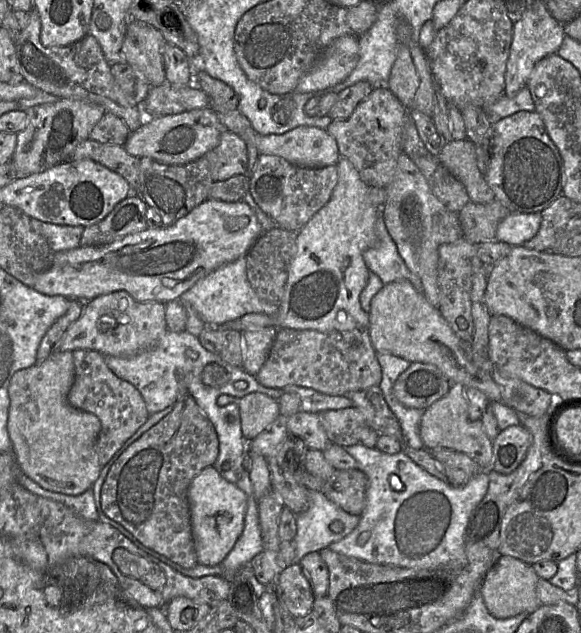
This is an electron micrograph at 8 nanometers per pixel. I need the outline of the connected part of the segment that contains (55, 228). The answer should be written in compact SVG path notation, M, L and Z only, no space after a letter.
M35 218L30 219L32 229L44 236L53 252L75 249L80 246L80 239L85 227L57 225Z

